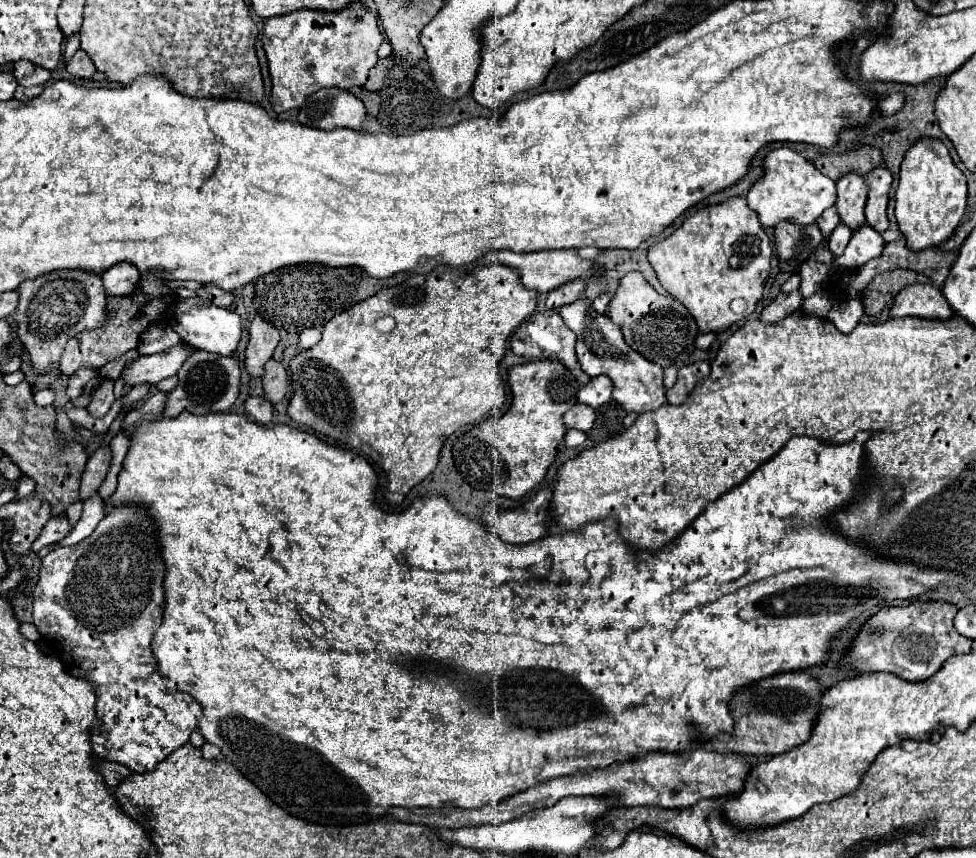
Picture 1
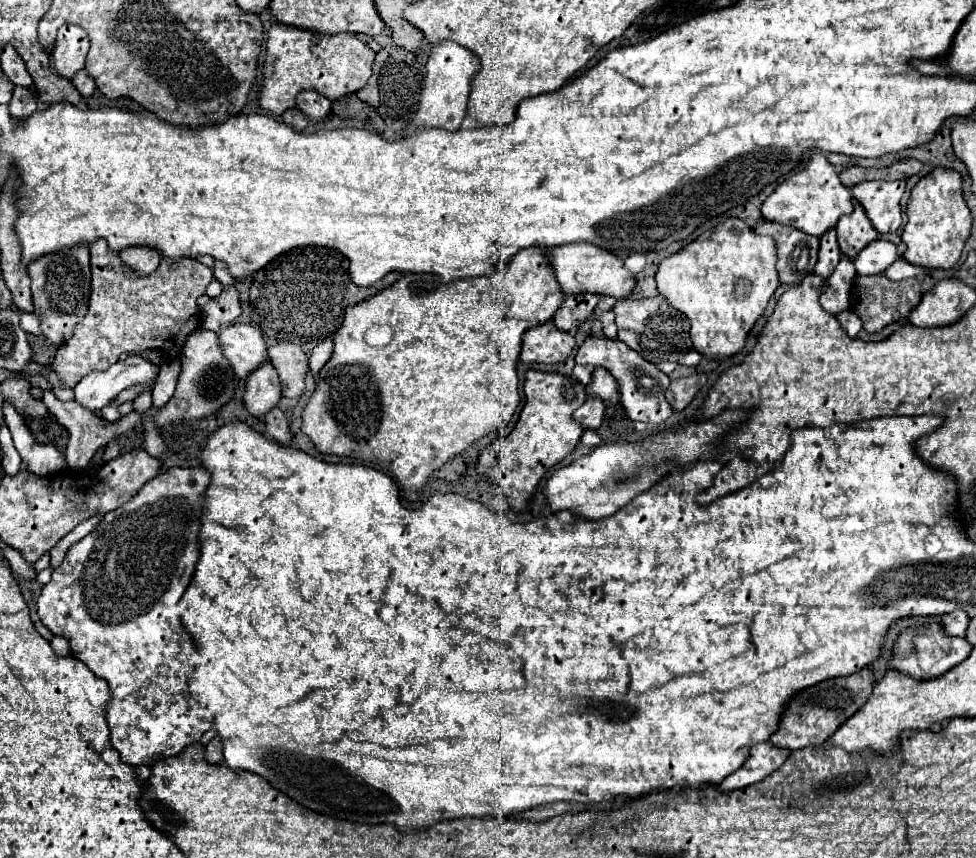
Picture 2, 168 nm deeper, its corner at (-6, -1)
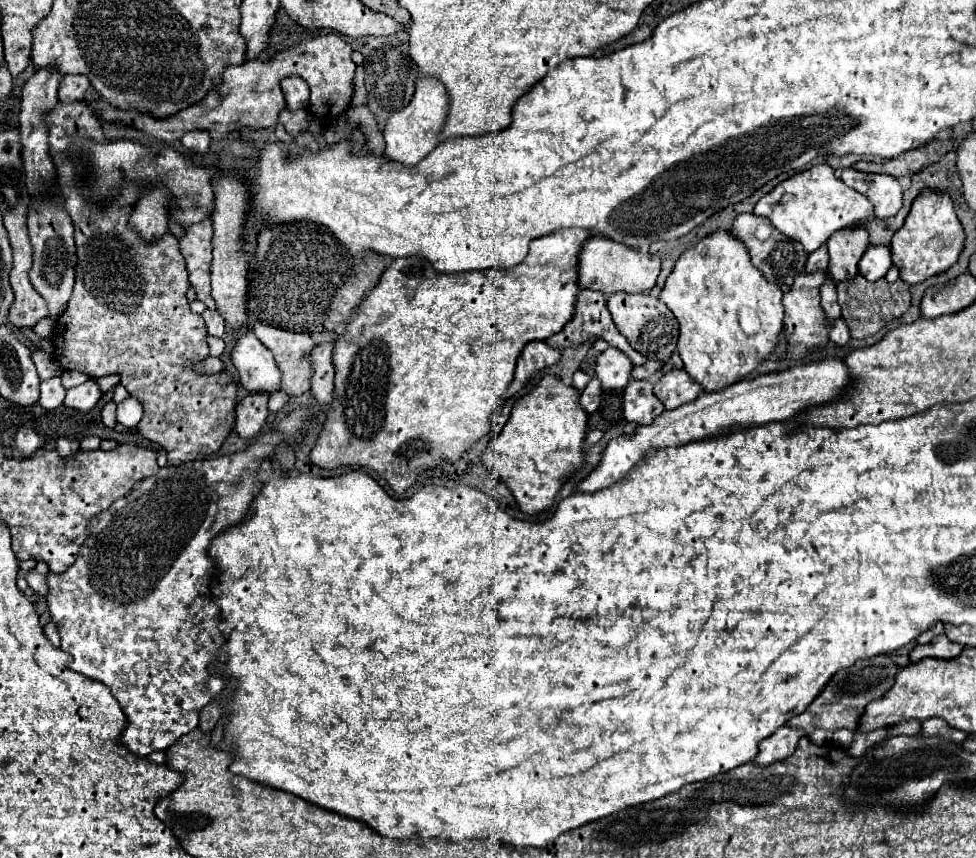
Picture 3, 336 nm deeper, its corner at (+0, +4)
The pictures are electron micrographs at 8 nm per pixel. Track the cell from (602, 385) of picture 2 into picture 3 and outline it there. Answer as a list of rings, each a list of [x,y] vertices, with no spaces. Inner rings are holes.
[[[608,347],[596,359],[596,377],[602,381],[604,389],[618,389],[624,387],[630,379],[634,363],[616,347]]]

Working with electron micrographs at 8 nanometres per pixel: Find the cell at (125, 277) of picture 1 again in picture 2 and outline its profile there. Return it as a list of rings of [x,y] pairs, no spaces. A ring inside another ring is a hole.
[[[126,248],[120,252],[124,264],[128,264],[138,276],[148,276],[156,270],[160,262],[160,254],[150,248]]]

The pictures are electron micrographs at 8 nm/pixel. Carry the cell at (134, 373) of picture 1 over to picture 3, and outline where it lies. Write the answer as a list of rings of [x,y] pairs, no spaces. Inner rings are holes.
[[[88,379],[86,383],[66,391],[64,405],[70,409],[78,409],[78,411],[90,411],[98,399],[100,399],[100,389],[98,389],[96,381]]]

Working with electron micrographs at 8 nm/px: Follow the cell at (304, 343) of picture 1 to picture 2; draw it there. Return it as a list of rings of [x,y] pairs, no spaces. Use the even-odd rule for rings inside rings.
[[[324,338],[324,340],[320,340],[314,346],[312,356],[310,356],[310,368],[312,368],[314,374],[326,364],[326,360],[330,358],[330,354],[332,354],[332,340],[330,338]]]

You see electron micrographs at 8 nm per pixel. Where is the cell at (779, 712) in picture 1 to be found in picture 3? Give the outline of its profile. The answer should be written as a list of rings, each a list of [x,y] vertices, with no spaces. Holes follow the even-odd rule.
[[[878,655],[872,659],[860,659],[852,667],[836,673],[826,689],[808,705],[808,709],[788,721],[788,727],[802,729],[806,733],[812,733],[814,729],[826,729],[826,731],[838,731],[838,729],[850,729],[856,731],[856,719],[864,713],[864,707],[872,699],[880,699],[888,689],[892,689],[892,683],[896,679],[896,671],[900,665],[896,665],[890,657]]]

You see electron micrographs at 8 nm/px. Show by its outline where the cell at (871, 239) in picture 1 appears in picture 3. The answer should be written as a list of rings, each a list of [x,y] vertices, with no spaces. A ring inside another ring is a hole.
[[[870,245],[860,259],[860,275],[868,281],[886,277],[890,267],[892,267],[892,253],[890,247],[884,245],[876,245],[876,247]]]

